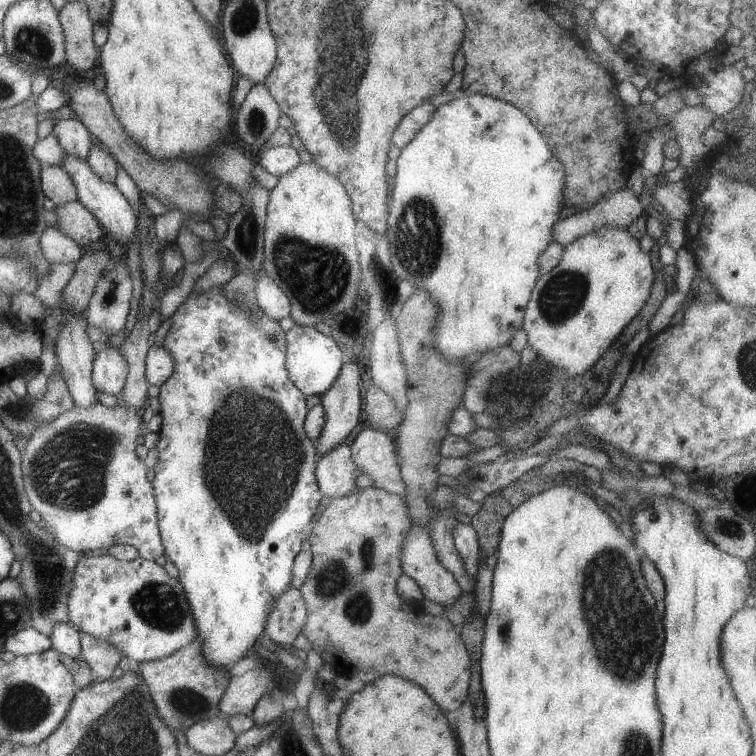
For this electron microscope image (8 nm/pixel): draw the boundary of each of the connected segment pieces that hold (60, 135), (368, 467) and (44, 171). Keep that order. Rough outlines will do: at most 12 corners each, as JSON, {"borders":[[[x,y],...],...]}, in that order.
{"borders":[[[56,120],[53,134],[65,153],[86,160],[91,142],[82,122]],[[364,427],[352,460],[374,487],[405,499],[393,433]],[[41,166],[44,196],[56,206],[77,201],[76,186],[60,166]]]}

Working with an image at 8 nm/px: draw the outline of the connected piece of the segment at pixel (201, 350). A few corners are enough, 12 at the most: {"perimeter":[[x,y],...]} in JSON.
{"perimeter":[[190,293],[152,482],[202,654],[264,639],[319,505],[287,332]]}

